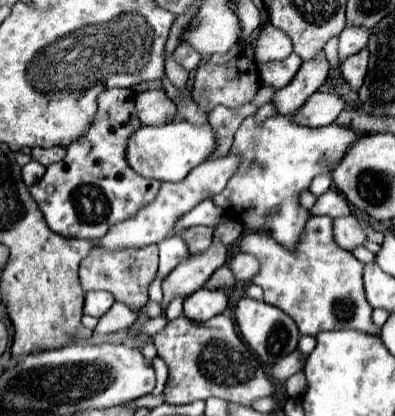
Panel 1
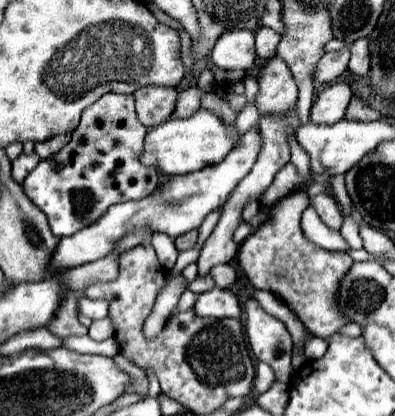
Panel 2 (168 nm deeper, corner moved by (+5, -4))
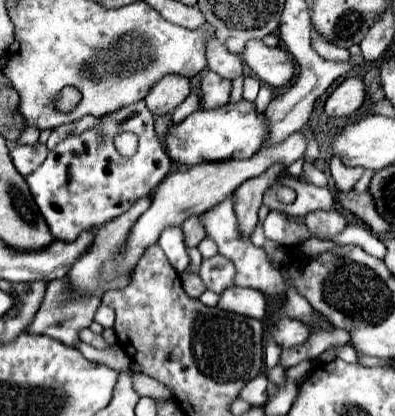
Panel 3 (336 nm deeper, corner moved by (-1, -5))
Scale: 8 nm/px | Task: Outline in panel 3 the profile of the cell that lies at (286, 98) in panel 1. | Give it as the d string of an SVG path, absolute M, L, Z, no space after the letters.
M274 164L264 174L246 180L244 184L240 184L240 188L234 190L234 212L238 218L238 228L244 238L250 238L250 234L254 232L258 224L258 208L262 206L262 196L270 188L270 184L282 174L282 170L282 164Z

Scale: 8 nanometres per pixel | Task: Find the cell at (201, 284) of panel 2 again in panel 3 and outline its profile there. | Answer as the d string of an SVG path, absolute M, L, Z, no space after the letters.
M182 272L180 276L182 276L182 286L184 286L186 294L190 298L200 298L200 294L206 290L202 280L200 280L200 276L198 274L190 274L190 272Z

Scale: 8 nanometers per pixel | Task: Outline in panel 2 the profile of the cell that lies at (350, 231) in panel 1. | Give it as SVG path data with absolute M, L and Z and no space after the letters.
M316 195L310 199L310 203L314 205L316 213L330 229L334 229L334 231L342 229L342 213L340 213L338 203L332 195Z

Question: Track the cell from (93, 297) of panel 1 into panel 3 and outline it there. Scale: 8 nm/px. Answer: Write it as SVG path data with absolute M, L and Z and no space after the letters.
M100 306L98 308L98 312L96 312L96 318L94 318L98 324L102 324L104 328L112 328L112 324L114 324L114 310L112 308L108 308L108 306Z

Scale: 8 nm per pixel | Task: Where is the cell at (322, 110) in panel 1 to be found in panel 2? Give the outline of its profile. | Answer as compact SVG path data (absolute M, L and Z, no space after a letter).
M348 83L328 85L324 91L320 91L320 97L316 97L310 109L310 121L316 125L338 123L340 119L344 119L344 111L348 107L350 97L352 97L352 91Z

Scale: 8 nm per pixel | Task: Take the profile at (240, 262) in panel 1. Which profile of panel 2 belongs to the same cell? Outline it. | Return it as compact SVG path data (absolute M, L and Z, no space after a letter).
M216 265L212 267L210 275L214 277L216 287L222 287L222 289L228 289L236 281L236 269L232 265Z

